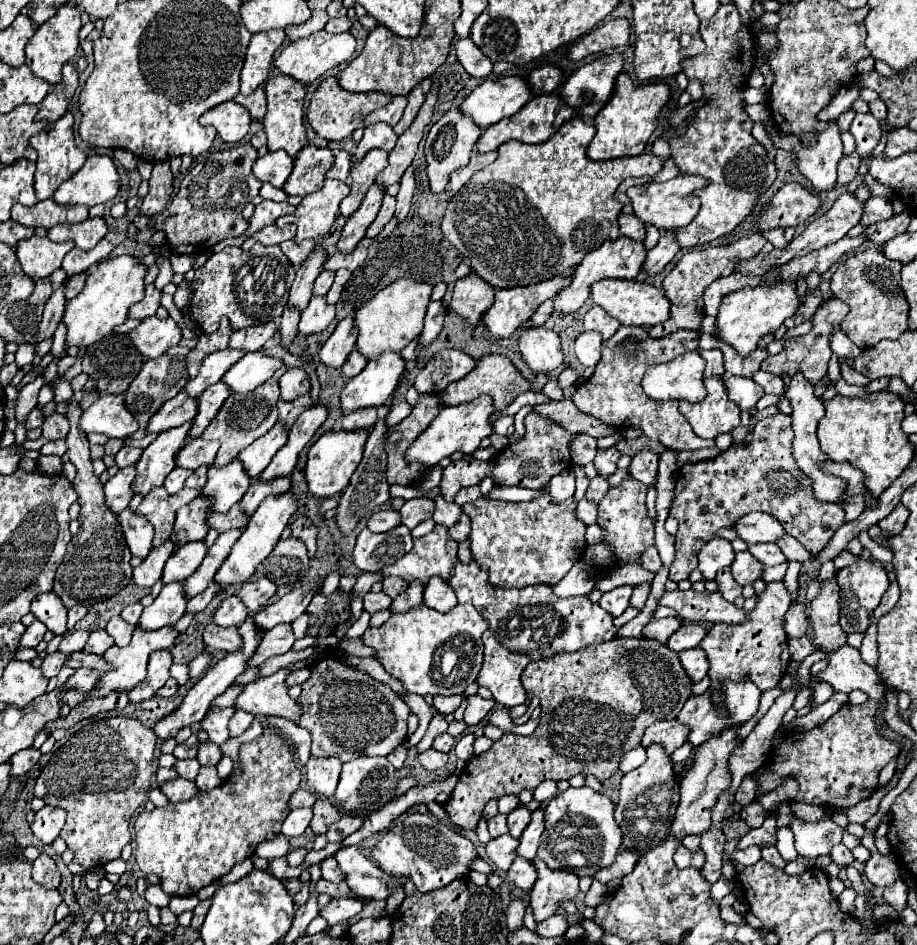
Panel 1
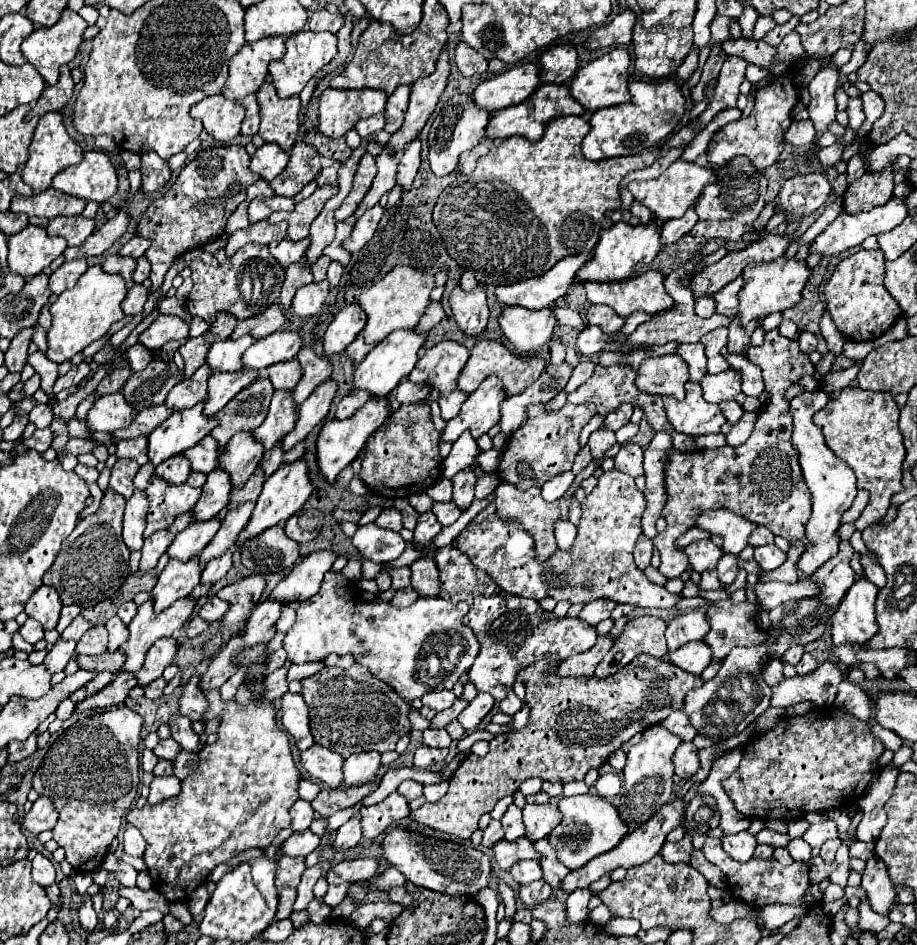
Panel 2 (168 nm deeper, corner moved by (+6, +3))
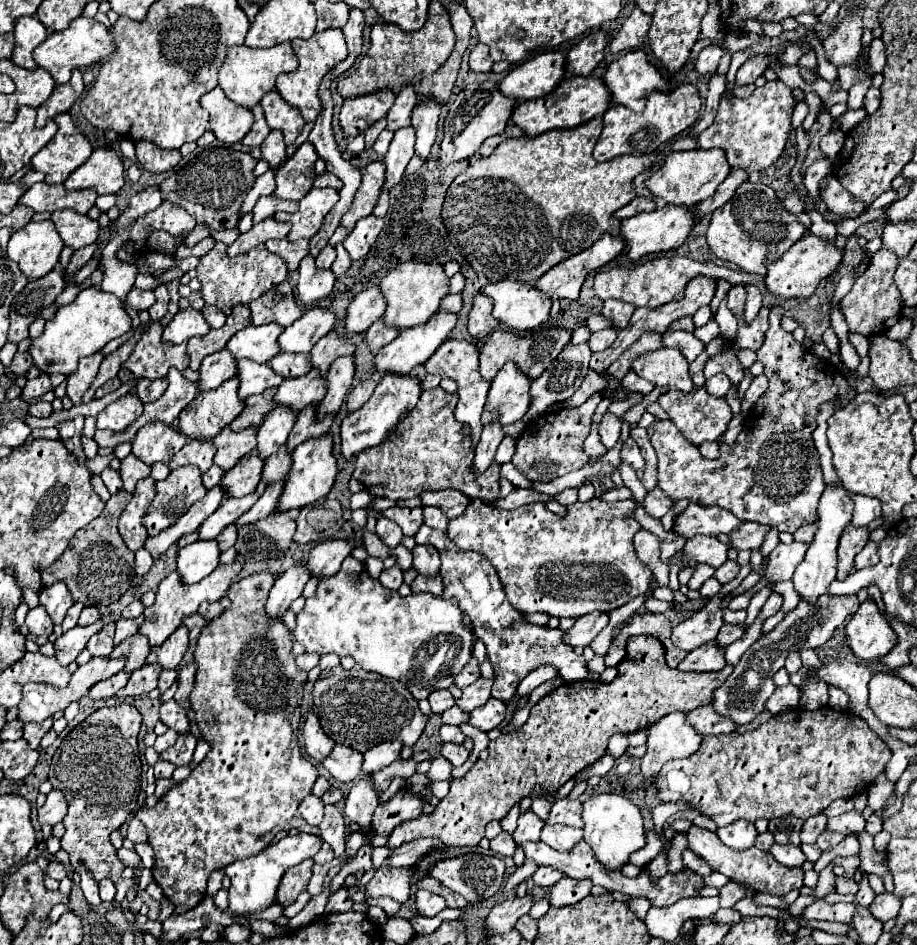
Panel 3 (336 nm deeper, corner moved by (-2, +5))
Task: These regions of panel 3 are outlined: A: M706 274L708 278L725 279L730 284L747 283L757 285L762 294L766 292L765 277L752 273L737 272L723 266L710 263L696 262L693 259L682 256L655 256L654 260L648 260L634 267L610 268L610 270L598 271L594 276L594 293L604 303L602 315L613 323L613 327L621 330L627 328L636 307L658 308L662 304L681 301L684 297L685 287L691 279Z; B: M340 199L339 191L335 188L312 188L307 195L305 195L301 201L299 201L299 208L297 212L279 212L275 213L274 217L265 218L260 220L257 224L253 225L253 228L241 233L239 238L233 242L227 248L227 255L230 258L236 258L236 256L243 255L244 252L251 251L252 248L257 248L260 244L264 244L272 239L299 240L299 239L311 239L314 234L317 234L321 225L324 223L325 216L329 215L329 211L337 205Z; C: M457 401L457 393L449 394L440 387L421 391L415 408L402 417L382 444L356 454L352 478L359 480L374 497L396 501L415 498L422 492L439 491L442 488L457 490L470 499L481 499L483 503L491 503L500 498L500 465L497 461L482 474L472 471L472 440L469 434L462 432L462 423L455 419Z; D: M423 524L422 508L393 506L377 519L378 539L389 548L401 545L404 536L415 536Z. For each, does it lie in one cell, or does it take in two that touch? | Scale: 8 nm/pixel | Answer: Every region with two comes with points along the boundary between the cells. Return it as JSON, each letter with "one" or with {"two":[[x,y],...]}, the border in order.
{"A":{"two":[[603,301],[607,298],[614,298],[627,301],[636,306]]},"B":{"two":[[273,217],[279,221],[287,221],[289,223],[287,237]]},"C":"one","D":{"two":[[382,515],[394,521],[404,535]]}}

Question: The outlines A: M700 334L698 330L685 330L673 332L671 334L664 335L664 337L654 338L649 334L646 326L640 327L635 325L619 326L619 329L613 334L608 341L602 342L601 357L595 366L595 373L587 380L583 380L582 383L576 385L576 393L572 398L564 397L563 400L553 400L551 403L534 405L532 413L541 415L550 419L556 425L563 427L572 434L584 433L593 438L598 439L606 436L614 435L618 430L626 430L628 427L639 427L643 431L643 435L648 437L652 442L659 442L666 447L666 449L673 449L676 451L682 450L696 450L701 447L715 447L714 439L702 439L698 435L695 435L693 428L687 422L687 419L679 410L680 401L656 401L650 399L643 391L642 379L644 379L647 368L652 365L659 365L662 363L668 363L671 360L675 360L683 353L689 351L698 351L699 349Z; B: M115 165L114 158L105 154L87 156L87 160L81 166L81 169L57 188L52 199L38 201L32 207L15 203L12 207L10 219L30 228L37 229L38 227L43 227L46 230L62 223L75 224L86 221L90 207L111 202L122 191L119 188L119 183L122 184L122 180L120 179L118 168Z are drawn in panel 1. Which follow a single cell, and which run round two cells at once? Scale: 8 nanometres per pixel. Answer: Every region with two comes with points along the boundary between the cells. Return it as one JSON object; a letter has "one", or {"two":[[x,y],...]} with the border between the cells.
{"A":{"two":[[572,398],[572,402],[582,412],[590,414],[608,426],[618,429]]},"B":{"two":[[52,197],[61,205],[83,204],[88,208]]}}

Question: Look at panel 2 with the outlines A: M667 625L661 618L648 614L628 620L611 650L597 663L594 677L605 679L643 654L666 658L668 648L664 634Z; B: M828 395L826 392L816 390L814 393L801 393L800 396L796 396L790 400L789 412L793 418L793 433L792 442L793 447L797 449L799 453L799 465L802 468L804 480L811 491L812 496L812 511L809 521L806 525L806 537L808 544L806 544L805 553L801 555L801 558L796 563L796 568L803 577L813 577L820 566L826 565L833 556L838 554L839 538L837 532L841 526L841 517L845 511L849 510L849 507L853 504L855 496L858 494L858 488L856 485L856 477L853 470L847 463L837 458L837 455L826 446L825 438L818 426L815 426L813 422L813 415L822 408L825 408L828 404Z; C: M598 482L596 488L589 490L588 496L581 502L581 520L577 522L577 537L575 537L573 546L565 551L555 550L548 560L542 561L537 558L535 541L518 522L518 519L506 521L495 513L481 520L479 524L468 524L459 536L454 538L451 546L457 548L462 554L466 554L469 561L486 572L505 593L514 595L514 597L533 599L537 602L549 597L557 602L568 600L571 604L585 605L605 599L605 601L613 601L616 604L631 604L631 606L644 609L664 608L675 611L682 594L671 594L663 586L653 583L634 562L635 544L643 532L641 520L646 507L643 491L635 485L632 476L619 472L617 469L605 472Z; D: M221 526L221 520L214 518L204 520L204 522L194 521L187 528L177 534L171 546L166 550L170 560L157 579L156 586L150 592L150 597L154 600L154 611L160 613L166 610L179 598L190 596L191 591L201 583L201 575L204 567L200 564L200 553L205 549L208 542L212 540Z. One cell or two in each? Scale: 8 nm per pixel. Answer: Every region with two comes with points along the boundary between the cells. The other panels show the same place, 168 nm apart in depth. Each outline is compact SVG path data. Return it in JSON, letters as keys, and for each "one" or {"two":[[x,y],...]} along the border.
{"A":"one","B":"one","C":"one","D":{"two":[[199,555],[195,554],[184,561],[176,558],[170,559]]}}

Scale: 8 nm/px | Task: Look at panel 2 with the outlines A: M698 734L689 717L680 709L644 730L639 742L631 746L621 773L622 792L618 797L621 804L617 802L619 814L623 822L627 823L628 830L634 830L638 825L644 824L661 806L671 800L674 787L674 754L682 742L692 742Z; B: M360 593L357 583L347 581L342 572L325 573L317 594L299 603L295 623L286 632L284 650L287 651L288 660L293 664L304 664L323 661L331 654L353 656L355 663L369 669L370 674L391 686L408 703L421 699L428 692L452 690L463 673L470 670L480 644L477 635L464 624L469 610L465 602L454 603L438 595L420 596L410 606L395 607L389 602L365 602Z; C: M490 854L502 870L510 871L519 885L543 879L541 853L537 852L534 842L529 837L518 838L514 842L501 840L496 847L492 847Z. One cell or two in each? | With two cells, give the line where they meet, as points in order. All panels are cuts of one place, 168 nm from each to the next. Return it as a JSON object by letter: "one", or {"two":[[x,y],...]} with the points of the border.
{"A":{"two":[[659,724],[671,730],[682,741]]},"B":"one","C":{"two":[[539,861],[518,861],[511,867],[510,871]]}}

